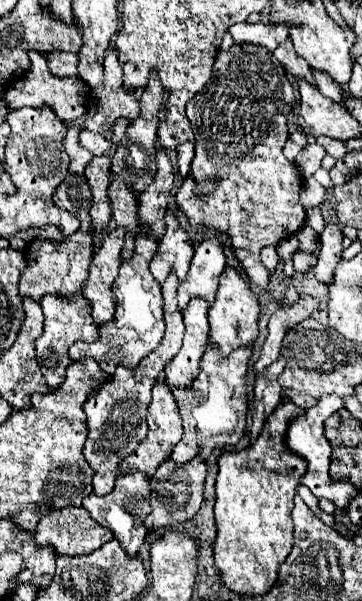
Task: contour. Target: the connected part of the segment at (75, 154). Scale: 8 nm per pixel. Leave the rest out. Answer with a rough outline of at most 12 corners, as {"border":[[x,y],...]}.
{"border":[[68,128],[64,150],[70,172],[82,174],[92,154],[78,144],[78,128]]}

